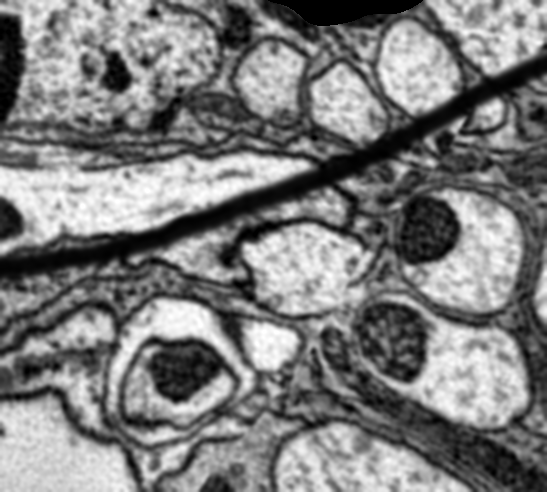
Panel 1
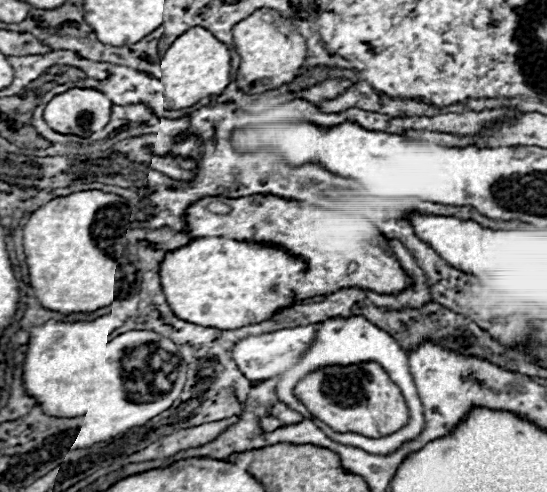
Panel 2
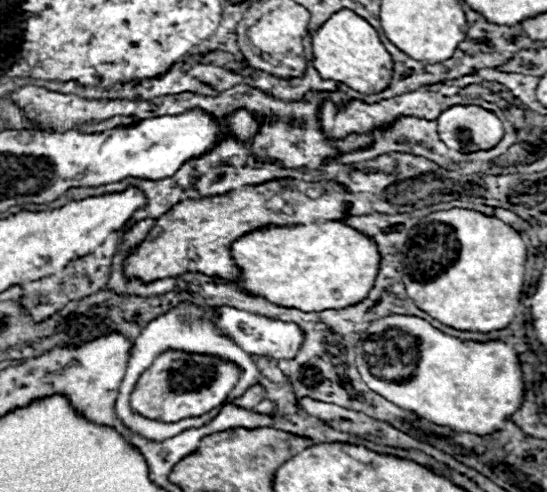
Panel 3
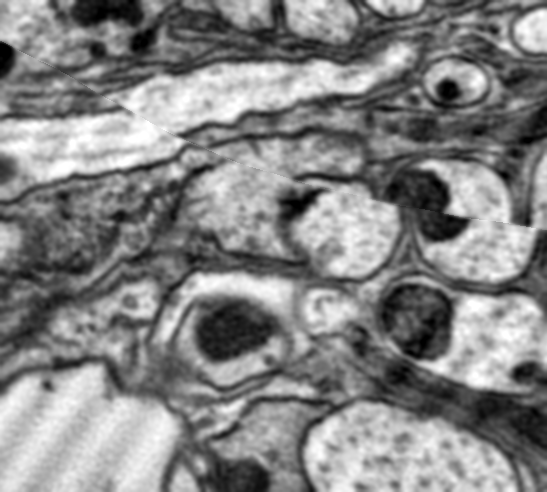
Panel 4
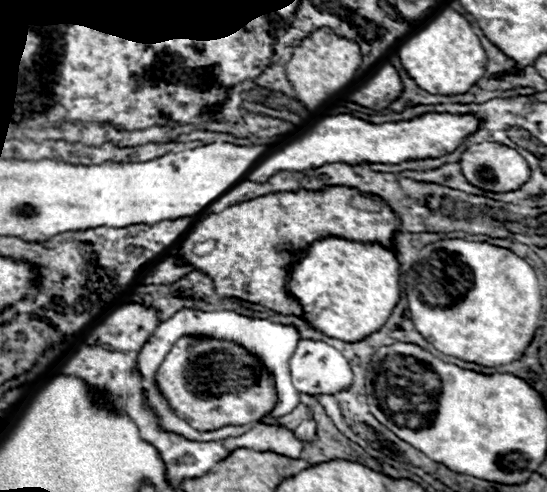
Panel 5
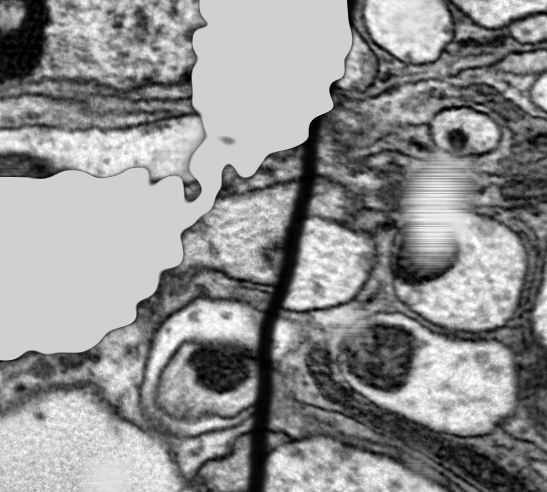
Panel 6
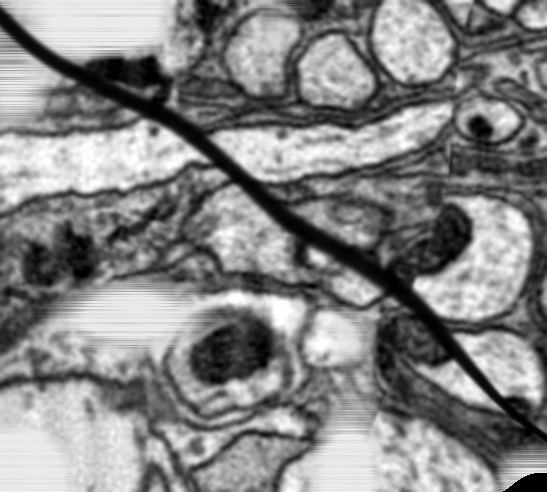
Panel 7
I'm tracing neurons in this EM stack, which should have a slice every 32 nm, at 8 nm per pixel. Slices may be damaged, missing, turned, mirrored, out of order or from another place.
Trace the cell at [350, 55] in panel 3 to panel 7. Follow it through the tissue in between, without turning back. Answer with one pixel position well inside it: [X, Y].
[330, 74]

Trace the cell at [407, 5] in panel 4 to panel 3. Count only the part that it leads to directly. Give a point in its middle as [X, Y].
[420, 16]

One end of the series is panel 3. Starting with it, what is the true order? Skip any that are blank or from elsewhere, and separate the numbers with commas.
3, 2, 6, 1, 4, 5, 7

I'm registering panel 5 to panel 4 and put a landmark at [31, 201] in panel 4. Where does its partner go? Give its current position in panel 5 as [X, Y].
[58, 246]

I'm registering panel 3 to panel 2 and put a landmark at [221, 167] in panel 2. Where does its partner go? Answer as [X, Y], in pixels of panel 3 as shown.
[321, 150]

